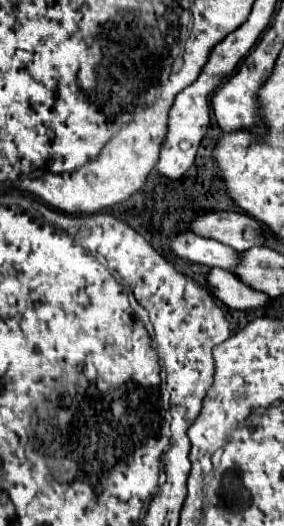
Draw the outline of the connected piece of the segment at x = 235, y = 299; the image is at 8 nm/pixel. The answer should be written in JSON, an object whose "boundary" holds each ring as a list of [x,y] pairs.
{"boundary":[[[212,267],[206,275],[206,281],[210,283],[212,293],[232,309],[254,309],[268,303],[268,297],[264,293],[258,293],[252,287],[238,283],[238,279],[232,277],[226,269]]]}

